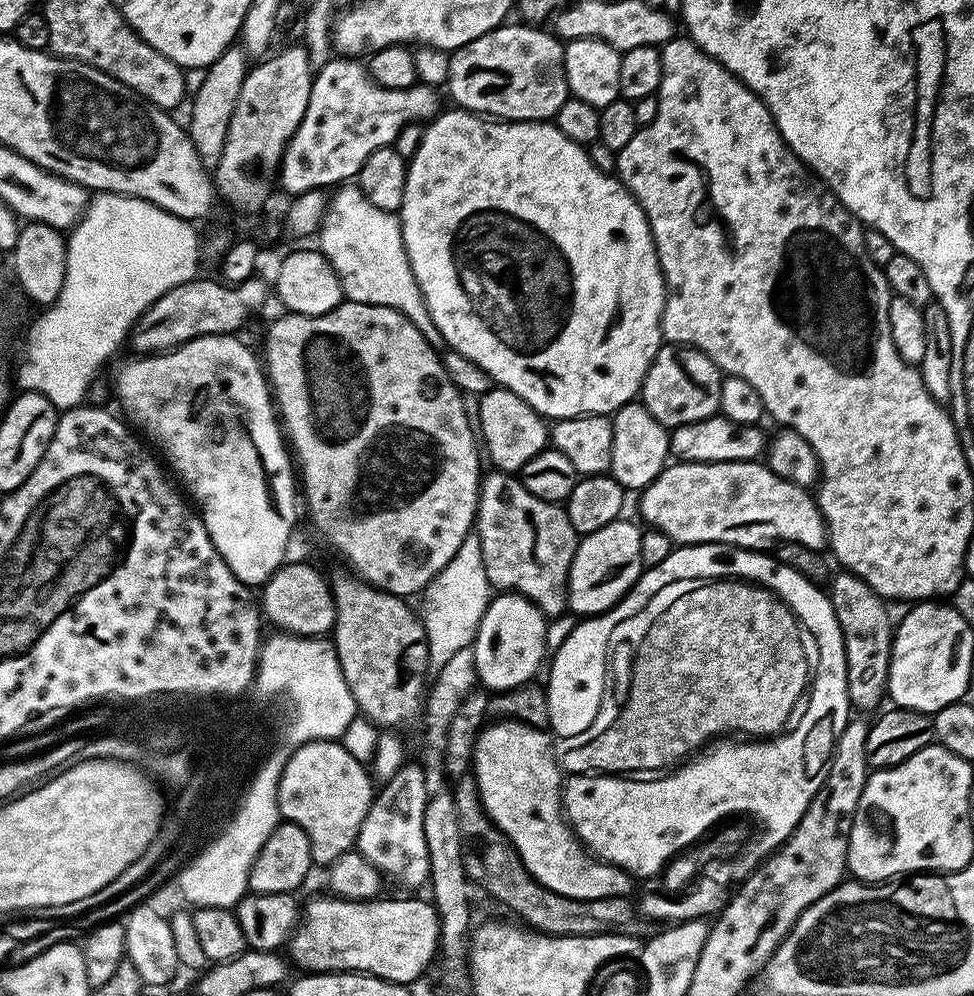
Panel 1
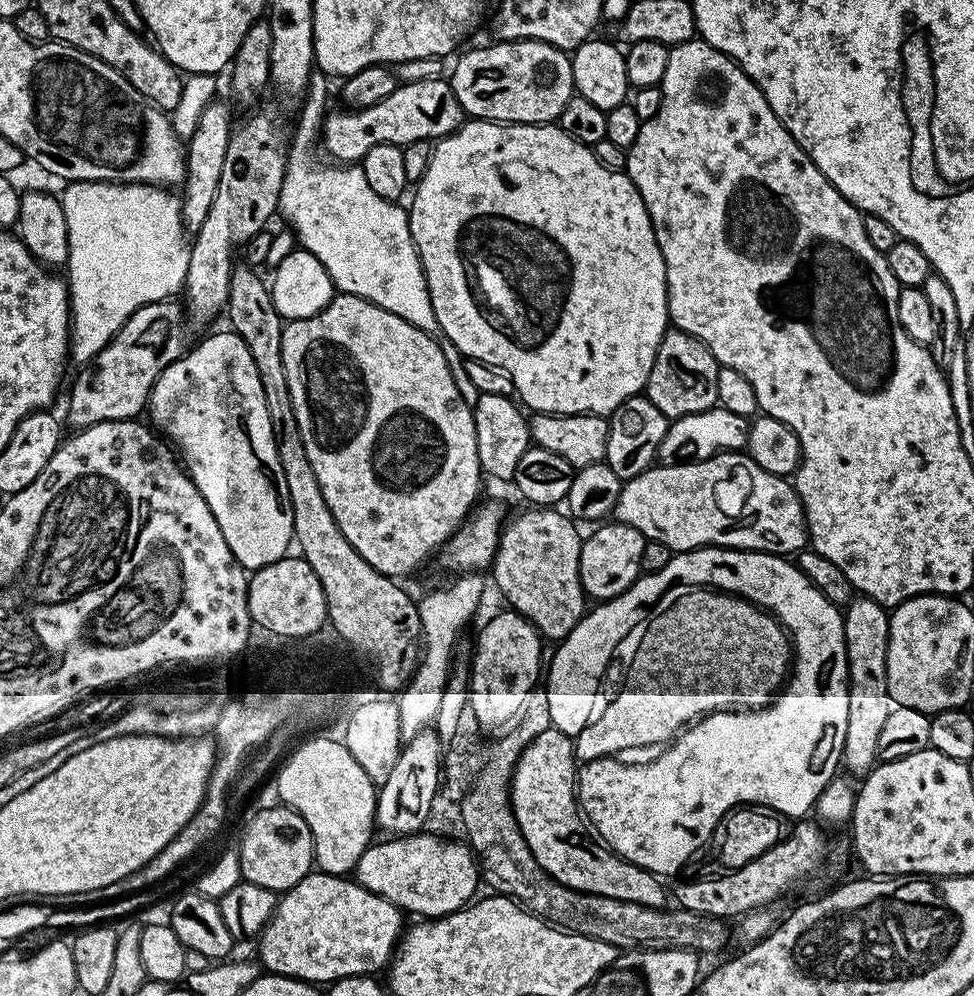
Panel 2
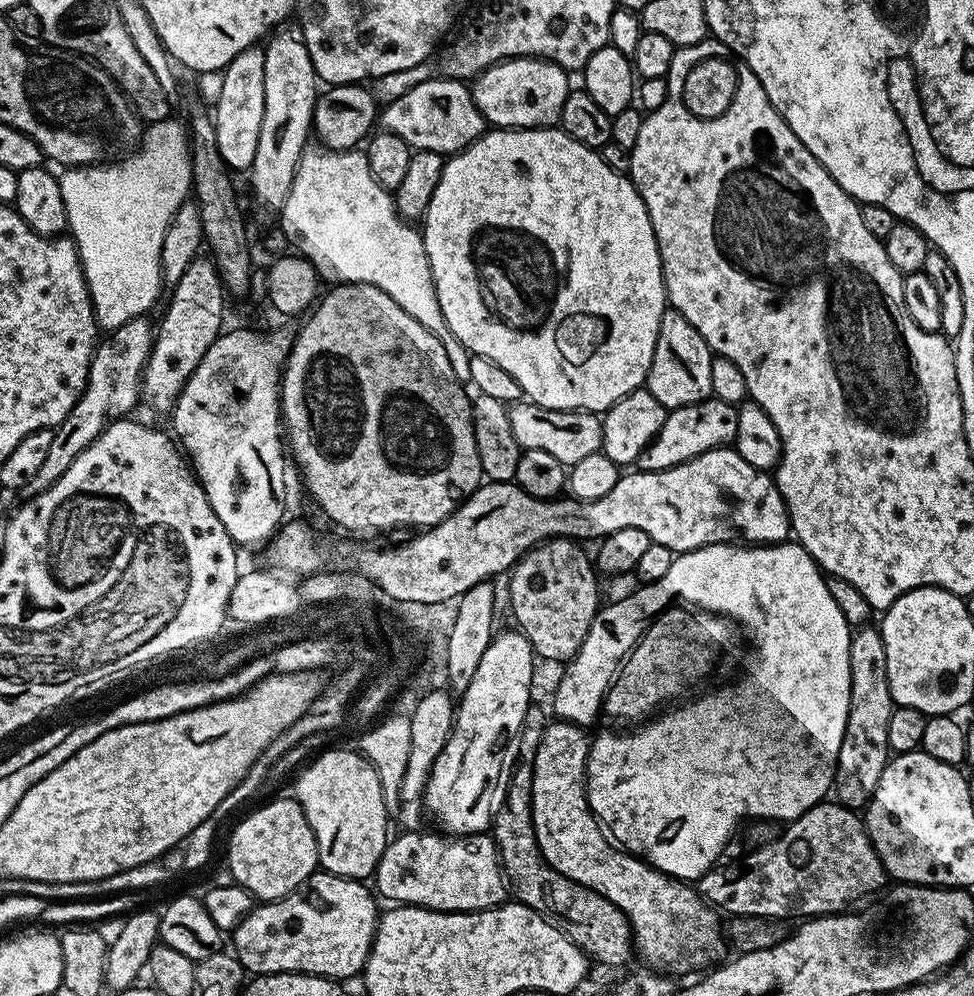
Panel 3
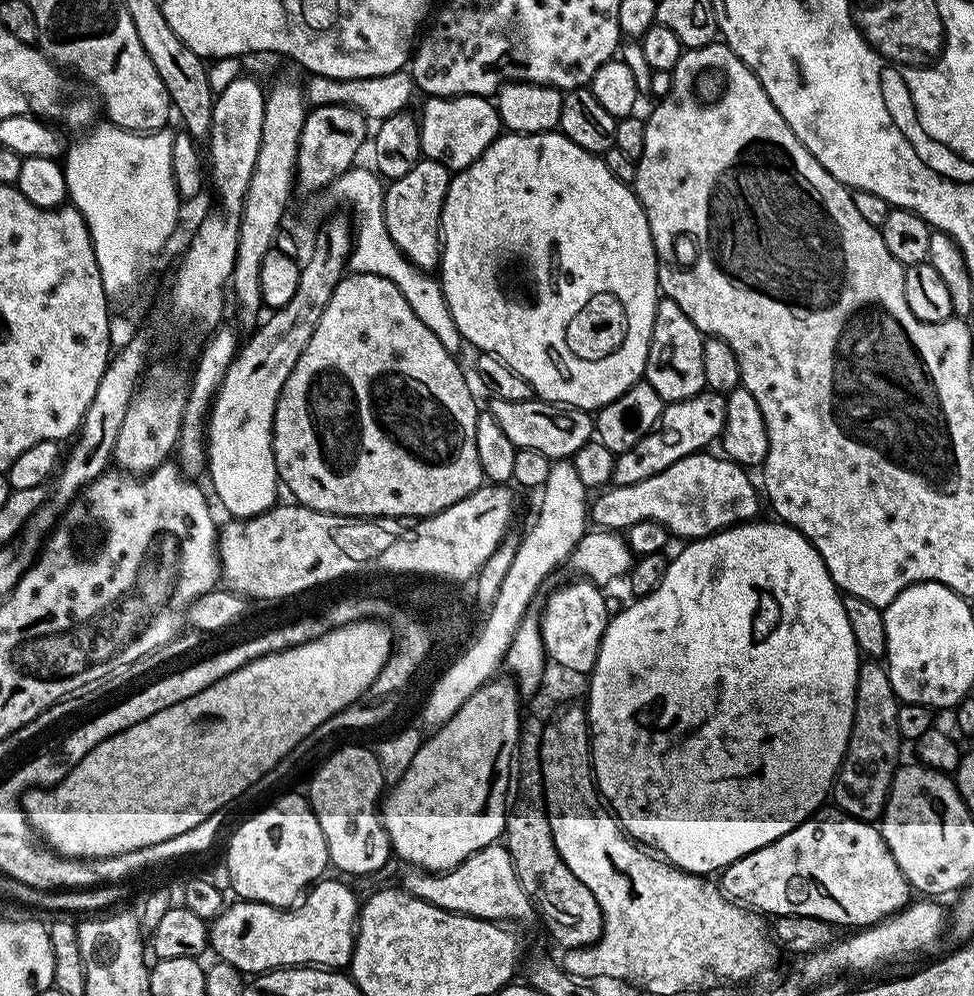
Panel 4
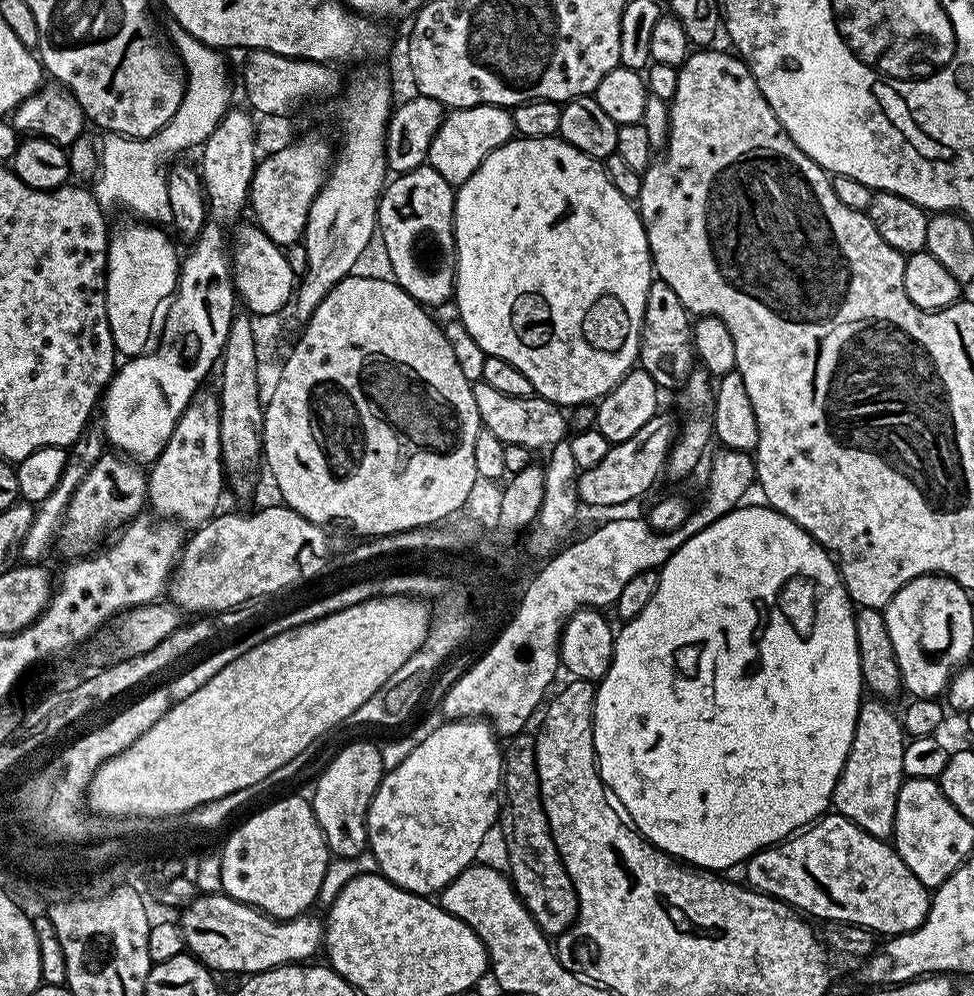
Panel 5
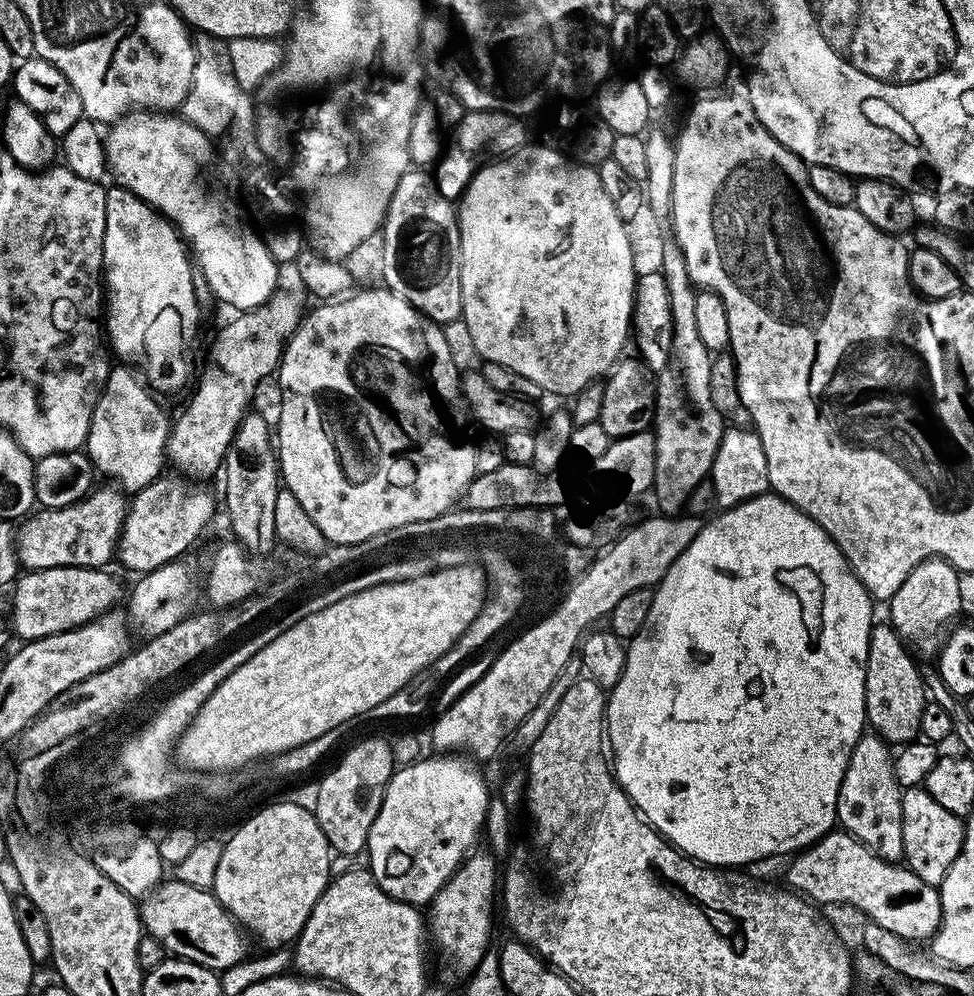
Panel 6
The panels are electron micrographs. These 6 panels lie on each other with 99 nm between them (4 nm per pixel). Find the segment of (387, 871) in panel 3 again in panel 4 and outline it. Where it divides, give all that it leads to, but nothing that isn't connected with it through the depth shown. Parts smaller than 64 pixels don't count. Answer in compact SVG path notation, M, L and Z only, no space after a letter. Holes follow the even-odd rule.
M498 842L478 850L448 872L408 870L402 888L419 900L460 912L463 916L477 916L480 920L512 922L508 920L528 920L534 916L532 903L526 890L522 890L518 882L518 874L514 870L510 854Z

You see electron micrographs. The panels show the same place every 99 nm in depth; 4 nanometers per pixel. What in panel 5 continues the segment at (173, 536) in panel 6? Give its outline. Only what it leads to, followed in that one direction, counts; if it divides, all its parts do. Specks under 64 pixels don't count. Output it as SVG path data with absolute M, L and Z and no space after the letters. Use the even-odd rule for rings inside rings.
M201 390L192 396L174 434L170 434L170 442L166 442L160 457L151 461L147 478L146 504L157 517L199 526L217 515L220 495L224 488L226 492L226 469L220 445L220 397L215 391Z

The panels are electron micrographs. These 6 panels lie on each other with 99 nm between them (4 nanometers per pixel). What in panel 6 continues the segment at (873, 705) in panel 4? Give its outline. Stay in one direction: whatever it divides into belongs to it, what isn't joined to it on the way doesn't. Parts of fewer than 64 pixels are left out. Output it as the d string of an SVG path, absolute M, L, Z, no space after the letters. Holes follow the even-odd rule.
M865 734L854 746L838 790L836 818L839 827L849 832L866 850L878 858L904 860L902 842L902 789L894 771L894 756L889 745L875 734Z

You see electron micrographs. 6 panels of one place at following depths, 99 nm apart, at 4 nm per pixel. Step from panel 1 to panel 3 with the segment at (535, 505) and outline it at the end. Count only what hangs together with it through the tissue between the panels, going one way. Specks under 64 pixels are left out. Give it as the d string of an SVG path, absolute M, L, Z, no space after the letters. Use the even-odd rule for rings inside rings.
M553 538L543 541L524 553L510 569L508 580L508 600L512 603L512 616L516 619L515 627L524 633L530 642L533 653L544 660L571 661L578 654L586 634L590 630L590 622L594 622L596 613L602 607L600 588L596 585L597 569L593 561L583 552L577 541L567 538Z

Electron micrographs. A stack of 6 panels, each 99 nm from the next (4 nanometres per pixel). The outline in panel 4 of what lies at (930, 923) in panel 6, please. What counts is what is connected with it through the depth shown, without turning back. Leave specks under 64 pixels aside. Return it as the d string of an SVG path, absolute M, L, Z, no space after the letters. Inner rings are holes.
M836 810L831 811L825 816L813 815L802 821L794 830L782 834L782 838L726 866L718 876L720 893L734 904L772 918L809 916L824 920L828 924L845 924L848 930L871 928L887 916L895 916L897 912L907 908L913 899L914 889L909 884L906 874L902 874L898 862L894 862L894 854L890 854L890 846L886 846L879 827L875 823L855 820L853 816L843 815Z

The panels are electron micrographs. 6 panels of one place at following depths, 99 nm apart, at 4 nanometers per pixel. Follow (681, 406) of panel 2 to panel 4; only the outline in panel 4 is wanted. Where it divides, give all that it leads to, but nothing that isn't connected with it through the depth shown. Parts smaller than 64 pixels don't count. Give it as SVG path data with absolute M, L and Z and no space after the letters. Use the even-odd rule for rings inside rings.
M667 298L657 299L643 379L650 386L654 386L661 400L665 402L685 400L705 391L702 370L702 350L705 339L704 333L698 330L698 326L694 326L694 322L686 318L678 302Z

